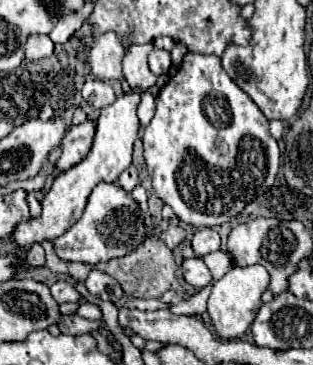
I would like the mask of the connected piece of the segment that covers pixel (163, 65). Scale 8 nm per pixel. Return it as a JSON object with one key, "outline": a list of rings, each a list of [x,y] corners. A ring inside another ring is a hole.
{"outline":[[[152,49],[152,53],[148,55],[148,65],[150,65],[150,71],[154,75],[162,75],[170,69],[170,53],[164,51],[164,49]]]}

